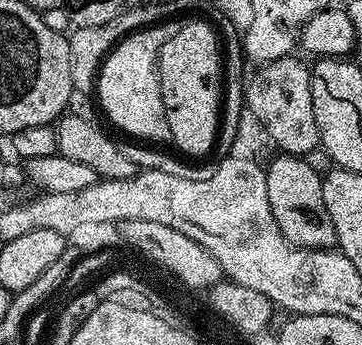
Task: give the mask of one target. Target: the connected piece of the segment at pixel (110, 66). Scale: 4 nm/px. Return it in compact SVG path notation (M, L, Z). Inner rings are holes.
M156 23L146 29L139 29L123 38L104 59L97 78L97 105L101 113L108 117L117 128L131 137L140 137L143 141L170 142L169 119L165 119L165 103L161 103L159 86L159 52L163 44L175 34L176 26Z

